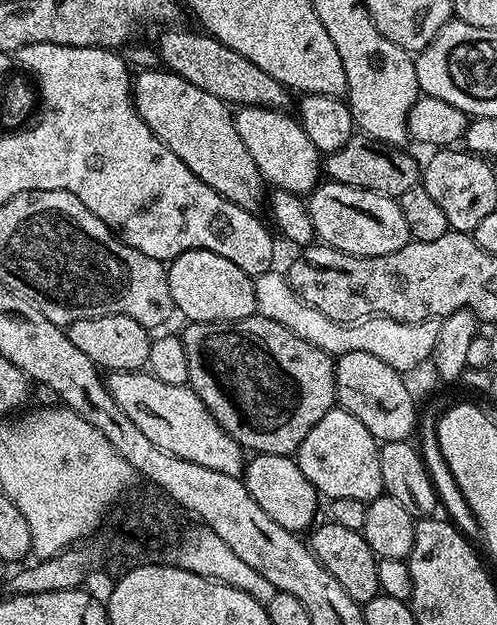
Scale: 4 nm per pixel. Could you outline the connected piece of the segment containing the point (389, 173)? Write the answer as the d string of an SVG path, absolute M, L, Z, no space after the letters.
M354 134L346 146L336 152L327 153L322 160L322 172L331 183L349 184L362 190L374 190L383 196L398 198L406 194L406 190L413 188L421 179L422 168L410 153L404 152L403 147L381 146L363 134Z

